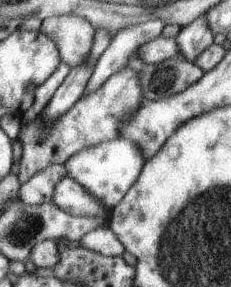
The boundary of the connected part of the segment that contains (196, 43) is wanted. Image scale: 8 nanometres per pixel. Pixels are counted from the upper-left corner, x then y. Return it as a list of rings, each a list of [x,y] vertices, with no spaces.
[[[203,16],[189,26],[183,26],[176,38],[178,53],[189,62],[195,62],[213,43],[214,34]]]

